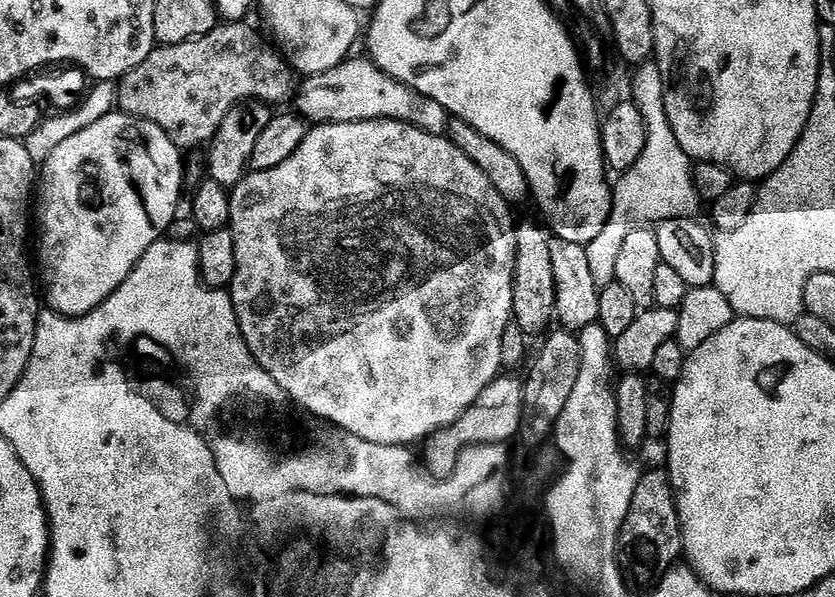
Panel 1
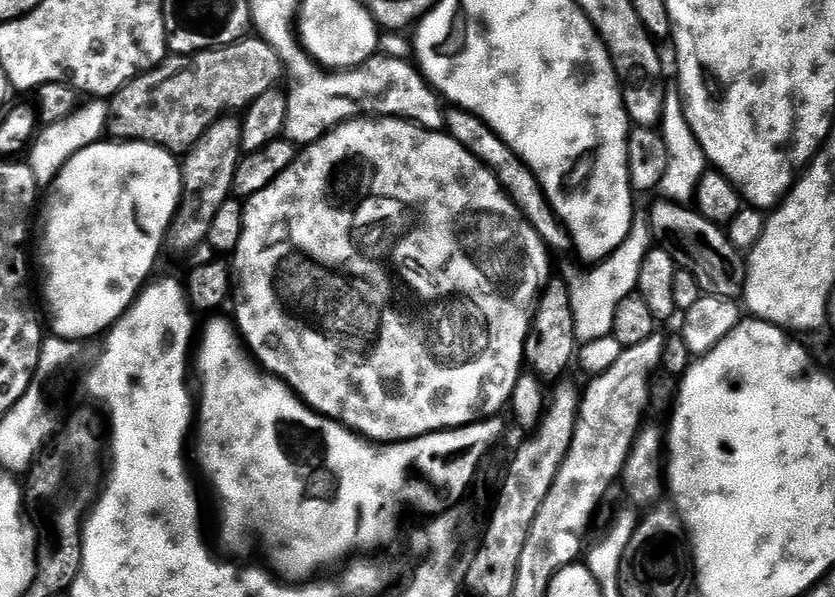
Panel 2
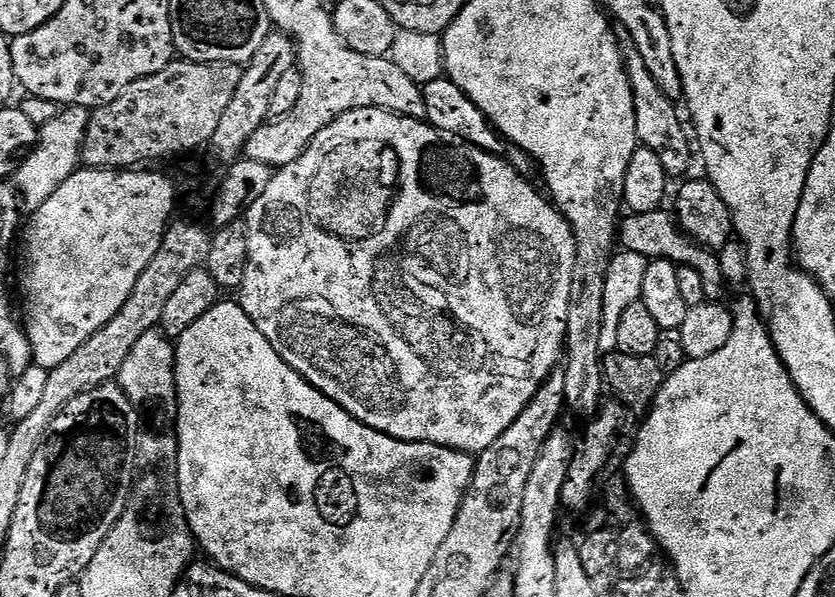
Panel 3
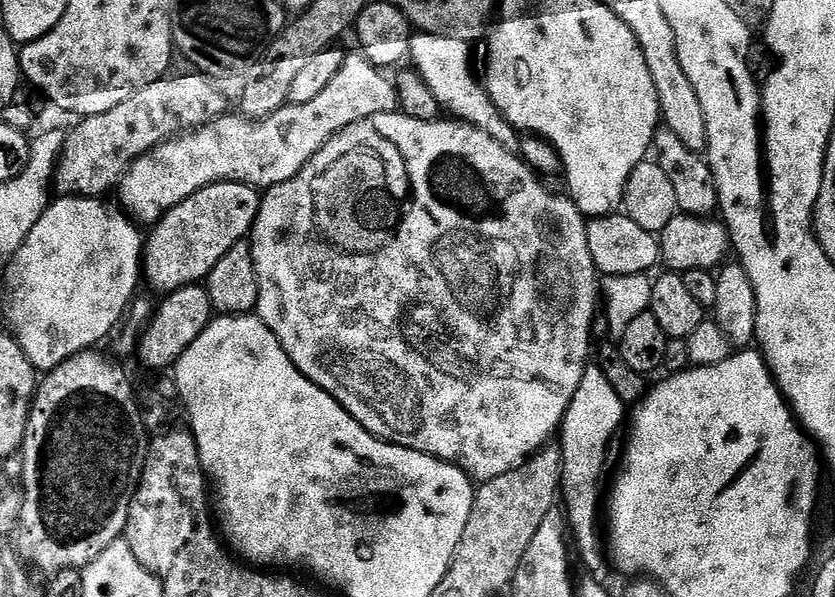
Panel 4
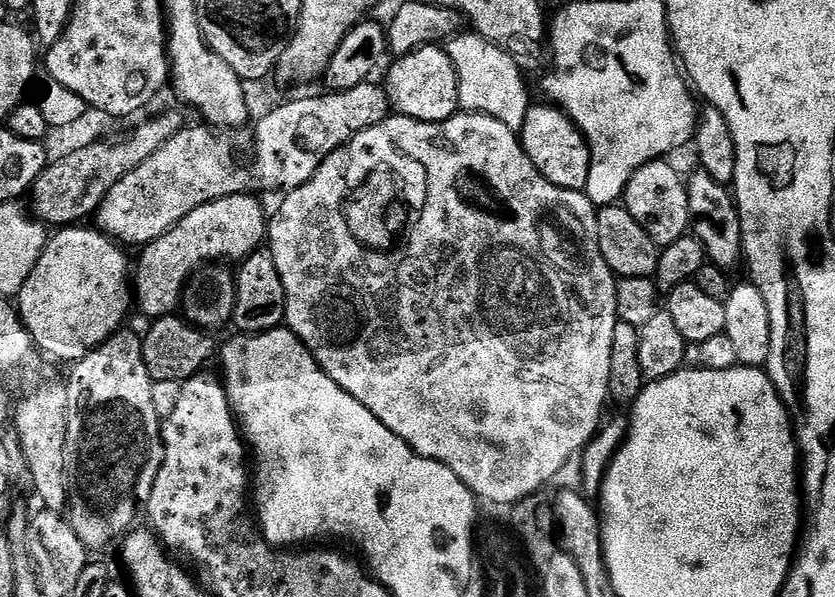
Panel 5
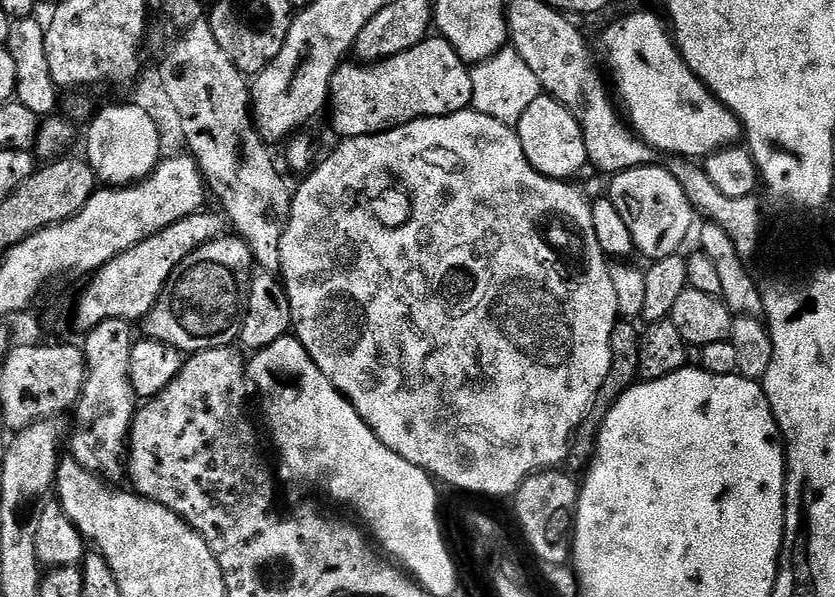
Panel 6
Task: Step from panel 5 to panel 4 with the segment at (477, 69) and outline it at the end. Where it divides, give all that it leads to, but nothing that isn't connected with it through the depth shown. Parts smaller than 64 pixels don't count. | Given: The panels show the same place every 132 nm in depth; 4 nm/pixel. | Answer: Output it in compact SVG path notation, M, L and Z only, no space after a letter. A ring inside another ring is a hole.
M427 34L413 35L410 60L416 64L415 71L430 86L430 94L434 94L439 107L457 112L461 121L477 126L487 125L488 116L497 115L496 105L486 99L485 89L476 81L472 73L472 56L468 53L469 41L445 36L430 36Z

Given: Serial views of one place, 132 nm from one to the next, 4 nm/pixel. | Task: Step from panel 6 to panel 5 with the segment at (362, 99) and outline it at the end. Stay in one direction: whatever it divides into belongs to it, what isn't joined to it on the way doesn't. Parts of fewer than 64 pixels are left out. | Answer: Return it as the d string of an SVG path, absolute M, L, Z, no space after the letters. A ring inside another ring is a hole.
M427 46L399 57L388 72L386 89L391 107L399 115L412 120L442 123L457 115L460 108L456 68L452 65L447 51L440 46Z

